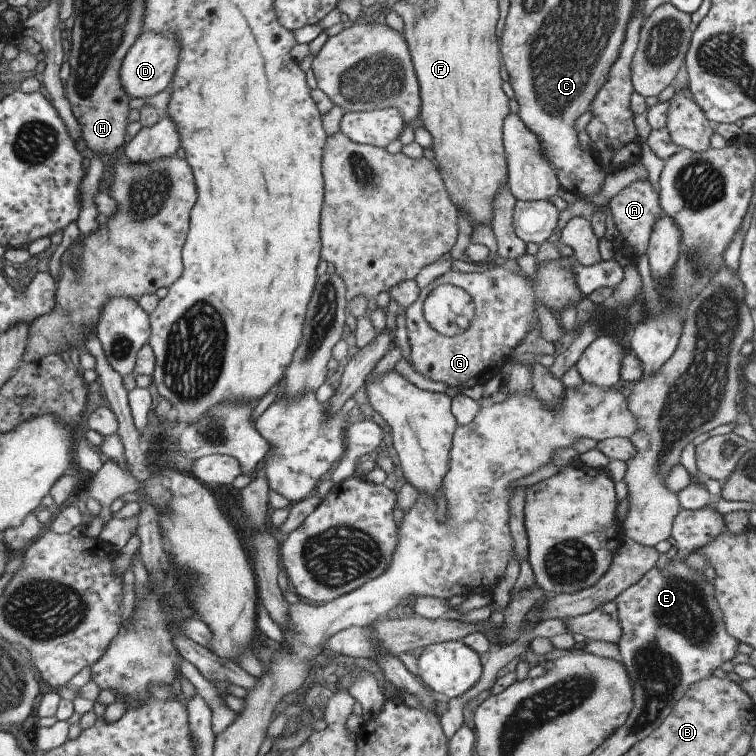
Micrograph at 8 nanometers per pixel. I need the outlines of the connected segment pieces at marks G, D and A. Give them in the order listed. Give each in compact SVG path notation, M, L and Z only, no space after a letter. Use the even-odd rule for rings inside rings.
M573 256L563 257L559 262L550 260L547 264L536 264L535 280L527 282L520 270L519 276L500 267L481 273L463 273L447 271L427 286L421 288L417 298L404 308L407 344L409 344L408 362L413 370L433 382L441 382L445 386L453 386L459 390L483 385L491 377L500 372L502 364L508 359L515 344L523 338L529 326L536 320L533 302L539 300L548 310L563 308L567 302L575 302L579 294L575 286L569 263ZM450 284L462 288L471 297L474 304L474 315L467 328L458 335L446 337L435 332L422 318L422 302L424 298L439 285Z
M159 32L139 34L121 59L118 70L119 84L129 100L131 98L151 98L157 92L165 90L165 87L170 84L172 72L176 67L177 52L179 50L177 50L172 33L165 35L161 35Z
M635 181L614 194L609 202L613 222L619 231L621 246L629 247L637 259L646 252L652 224L661 214L655 192L648 181Z

